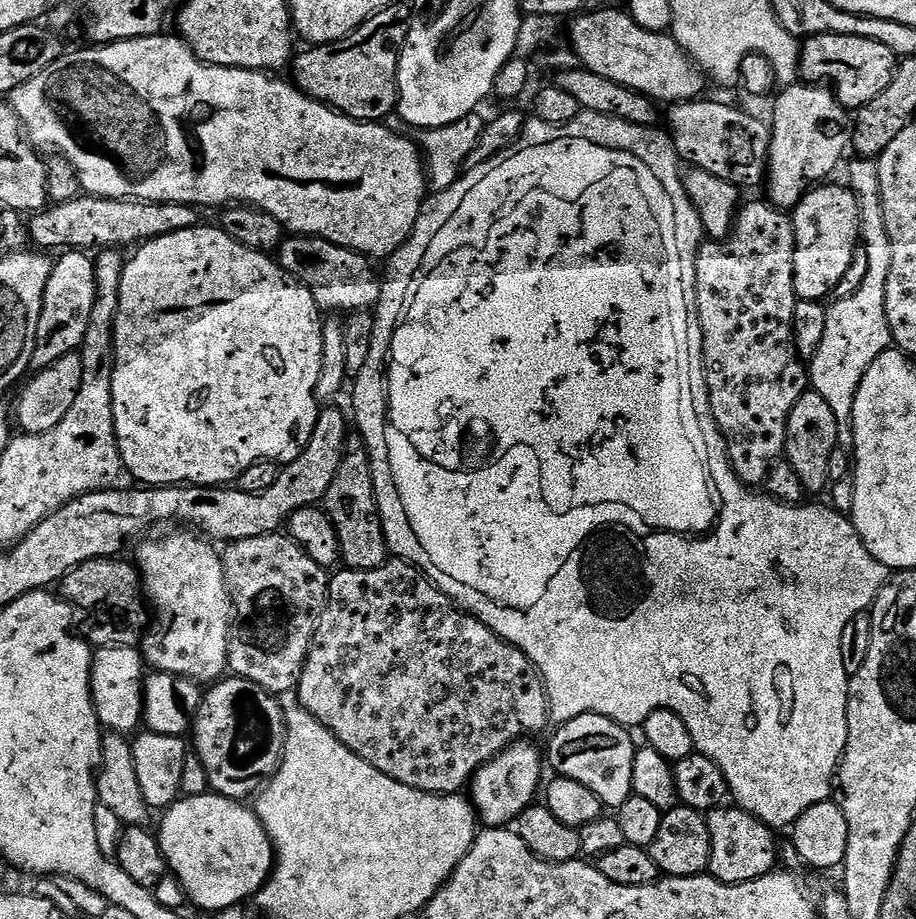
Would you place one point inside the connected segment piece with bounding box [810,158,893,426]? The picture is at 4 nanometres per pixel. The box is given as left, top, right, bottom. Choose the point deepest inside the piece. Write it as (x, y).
(856, 330)

